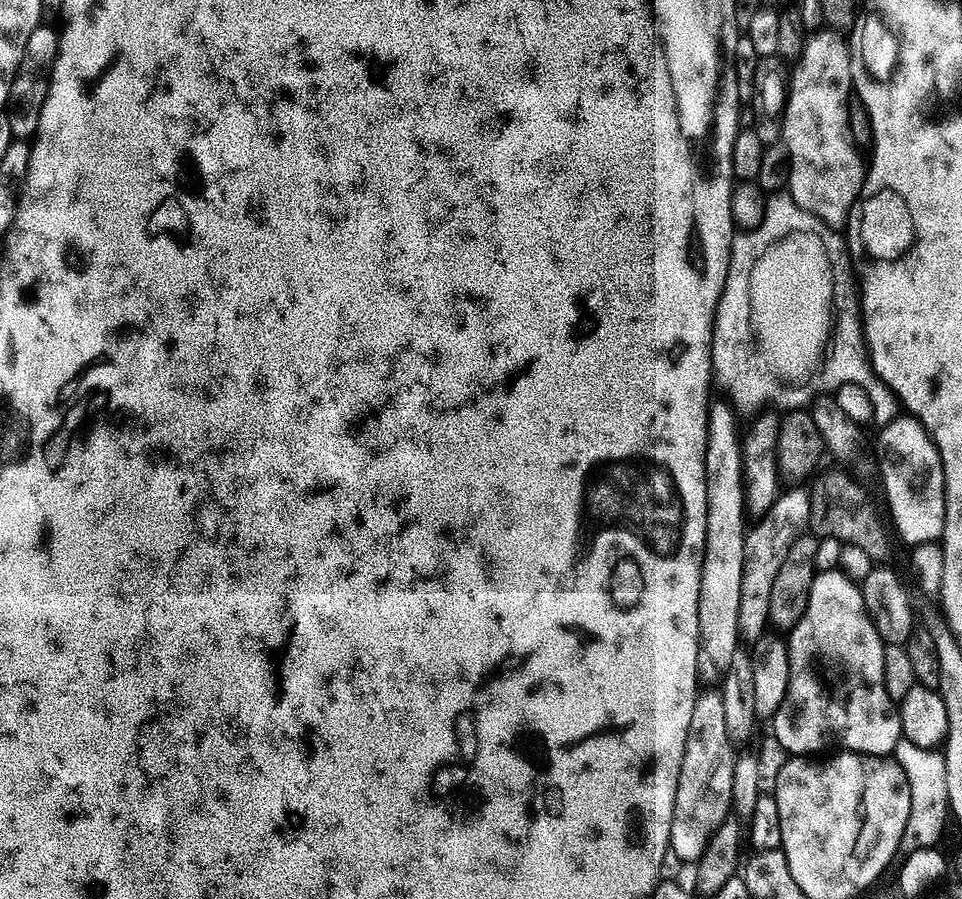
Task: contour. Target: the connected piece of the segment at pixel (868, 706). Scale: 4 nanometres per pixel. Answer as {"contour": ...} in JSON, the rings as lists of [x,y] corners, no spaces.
{"contour":[[[833,570],[831,572],[817,572],[814,582],[810,586],[810,602],[806,602],[806,614],[787,633],[788,657],[790,658],[790,682],[788,683],[788,693],[778,706],[778,710],[770,718],[772,732],[776,735],[776,740],[782,747],[796,758],[804,758],[807,752],[820,752],[823,748],[828,750],[843,750],[846,752],[859,752],[861,756],[886,756],[891,757],[896,751],[896,747],[902,739],[900,729],[900,714],[897,701],[892,700],[886,686],[884,685],[884,649],[886,647],[884,637],[874,630],[874,622],[868,616],[868,611],[864,605],[864,599],[860,593],[860,584],[851,580],[845,572]]]}

